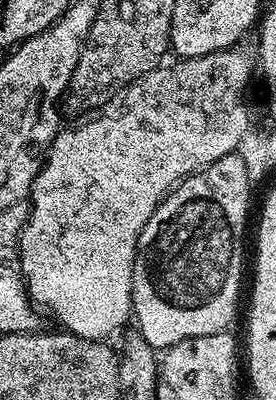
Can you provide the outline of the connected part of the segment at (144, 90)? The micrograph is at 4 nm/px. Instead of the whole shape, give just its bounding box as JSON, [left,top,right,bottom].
[16,45,256,340]

